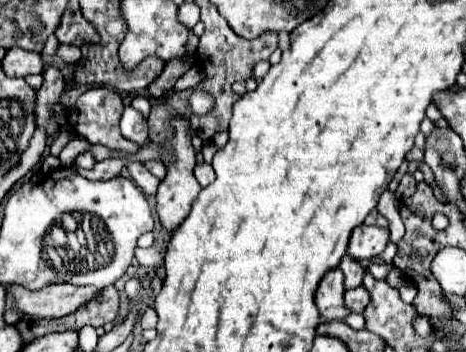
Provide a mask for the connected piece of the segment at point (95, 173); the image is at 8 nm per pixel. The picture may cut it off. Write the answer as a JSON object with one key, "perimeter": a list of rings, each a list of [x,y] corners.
{"perimeter":[[[105,159],[97,162],[97,164],[89,170],[78,167],[76,163],[68,165],[66,169],[74,169],[74,171],[80,173],[81,176],[88,177],[88,179],[92,181],[97,181],[118,177],[120,171],[122,171],[122,167],[124,167],[124,165],[122,165],[122,161],[118,161],[118,159]]]}

